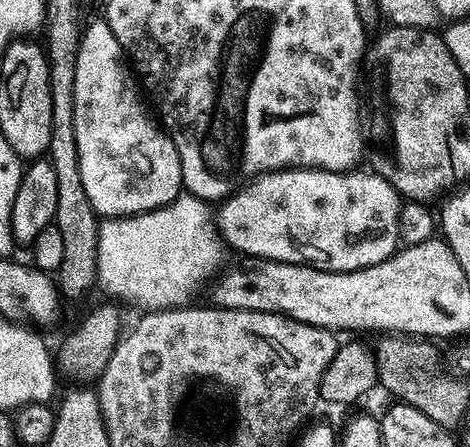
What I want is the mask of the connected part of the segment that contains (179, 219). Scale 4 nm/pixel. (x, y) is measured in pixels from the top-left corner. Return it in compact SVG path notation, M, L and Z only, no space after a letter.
M180 194L162 208L134 216L104 219L99 224L99 244L95 250L98 287L103 287L109 295L116 296L119 300L132 300L143 308L149 308L145 310L171 308L174 304L186 305L191 302L186 300L194 298L195 291L218 270L219 263L223 260L224 241L213 227L213 212L207 208L210 208L208 201L198 200L190 194Z

